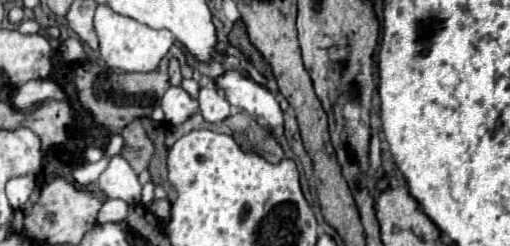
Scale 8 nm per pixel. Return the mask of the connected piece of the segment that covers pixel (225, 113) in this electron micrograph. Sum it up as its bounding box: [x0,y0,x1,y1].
[197,82,231,124]

